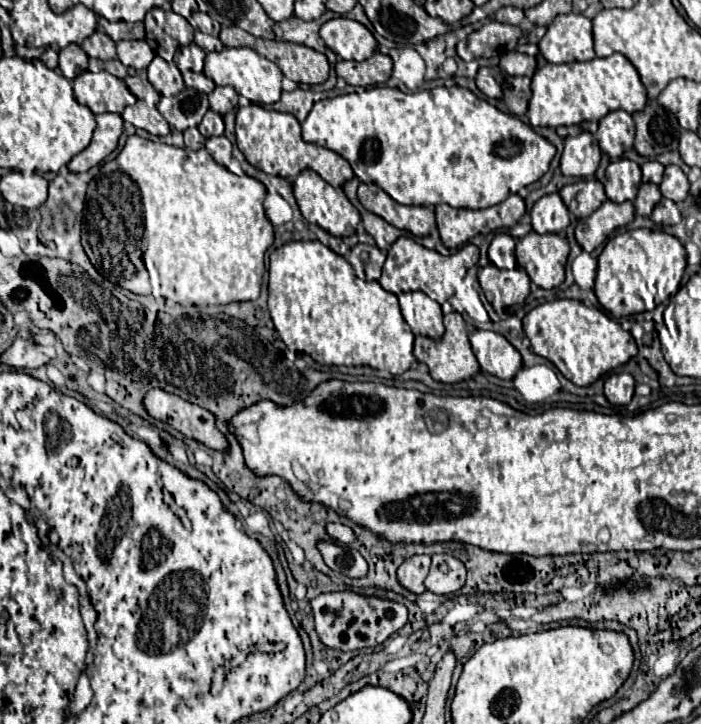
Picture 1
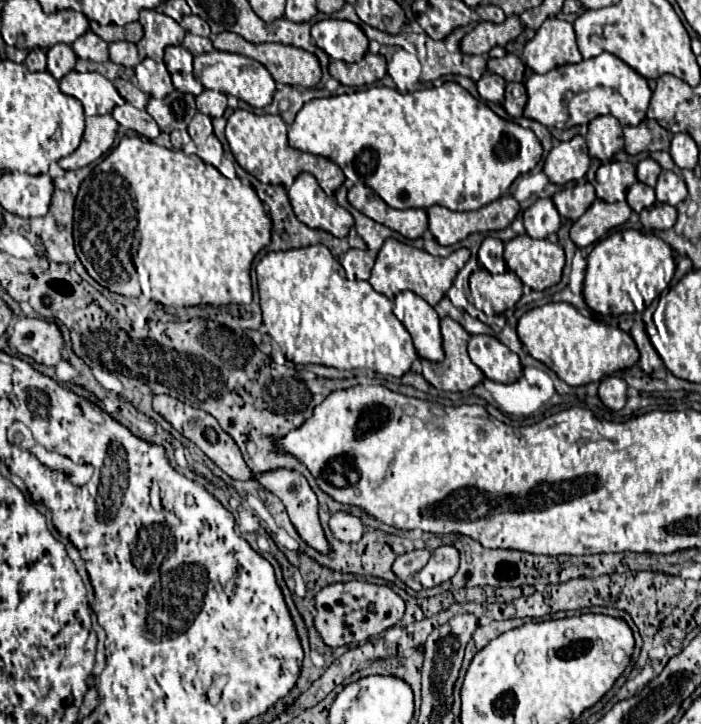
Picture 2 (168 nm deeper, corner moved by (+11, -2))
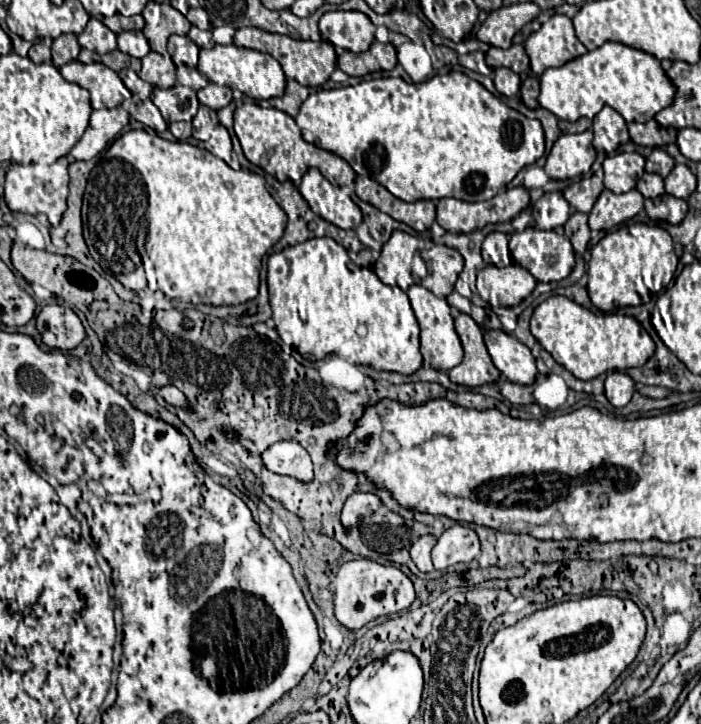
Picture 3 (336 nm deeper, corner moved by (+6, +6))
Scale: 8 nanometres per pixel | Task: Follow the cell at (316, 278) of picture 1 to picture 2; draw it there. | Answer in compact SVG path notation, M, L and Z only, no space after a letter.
M324 244L286 252L268 252L258 262L256 274L266 332L294 364L324 364L338 370L366 368L384 376L400 378L418 358L408 330L392 312L394 302L376 292L366 280L348 280L342 264Z

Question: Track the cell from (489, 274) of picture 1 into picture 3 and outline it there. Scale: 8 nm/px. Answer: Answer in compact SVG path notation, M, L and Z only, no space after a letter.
M515 262L507 268L489 265L479 271L476 279L480 297L492 307L518 305L533 292L535 284L537 280Z

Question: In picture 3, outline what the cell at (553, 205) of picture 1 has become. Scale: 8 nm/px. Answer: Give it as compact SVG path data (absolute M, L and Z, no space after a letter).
M545 192L533 204L533 218L539 230L553 230L563 226L571 216L569 202L563 198L561 192Z

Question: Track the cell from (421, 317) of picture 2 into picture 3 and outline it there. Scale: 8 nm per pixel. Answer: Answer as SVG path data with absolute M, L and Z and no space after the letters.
M411 286L407 290L407 296L411 300L413 312L417 316L419 328L421 328L421 354L425 362L429 362L433 368L445 368L451 370L463 360L463 348L461 340L453 328L453 318L451 318L451 308L443 298L437 298L433 292L429 292L423 286Z

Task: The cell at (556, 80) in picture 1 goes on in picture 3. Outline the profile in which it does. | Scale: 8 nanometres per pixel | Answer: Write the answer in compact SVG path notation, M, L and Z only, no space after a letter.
M605 42L597 50L569 60L559 68L547 68L539 80L539 106L553 112L557 118L571 122L581 116L593 118L603 106L615 108L627 122L645 122L673 100L673 86L659 60L619 42Z

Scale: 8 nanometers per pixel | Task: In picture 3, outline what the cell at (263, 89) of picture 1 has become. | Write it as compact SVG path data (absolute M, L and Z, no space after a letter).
M235 44L199 50L197 69L213 84L229 86L231 90L241 90L243 94L255 100L269 100L275 96L283 96L285 92L285 74L281 70L281 64L277 64L273 56L249 48L237 48Z

